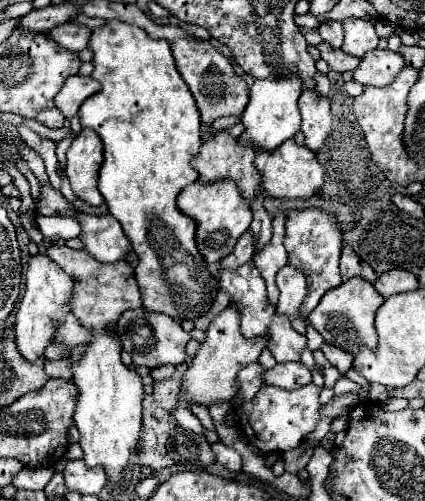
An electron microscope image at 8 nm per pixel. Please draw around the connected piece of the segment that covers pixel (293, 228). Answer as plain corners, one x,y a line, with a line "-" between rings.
305,209
305,211
291,211
287,217
287,225
285,225
285,249
287,249
287,265
295,267
297,271
301,271
307,279
307,297
303,301
301,313
309,315
319,299
333,287
341,285
341,277
339,277
339,257
341,257
341,231
339,225
335,221
333,215
317,211
317,209

